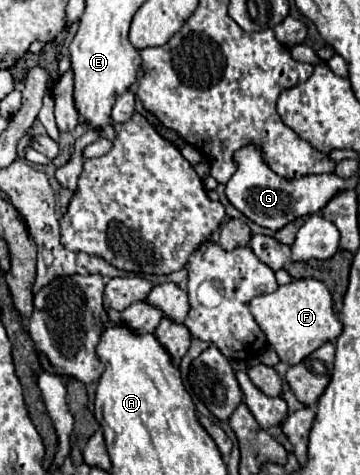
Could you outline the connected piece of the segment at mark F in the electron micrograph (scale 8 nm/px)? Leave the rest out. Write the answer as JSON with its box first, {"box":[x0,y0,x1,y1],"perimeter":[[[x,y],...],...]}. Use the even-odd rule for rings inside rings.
{"box":[249,279,343,365],"perimeter":[[[297,279],[289,285],[281,285],[275,293],[255,297],[249,303],[251,315],[259,323],[261,331],[267,335],[269,345],[277,351],[279,359],[287,365],[301,363],[307,355],[311,355],[321,345],[335,341],[343,323],[333,311],[333,301],[329,289],[317,279]]]}

